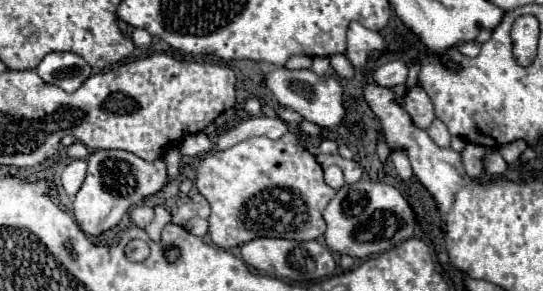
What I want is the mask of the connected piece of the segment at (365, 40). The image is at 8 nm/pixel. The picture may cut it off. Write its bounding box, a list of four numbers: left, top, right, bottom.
[346,21,388,69]

